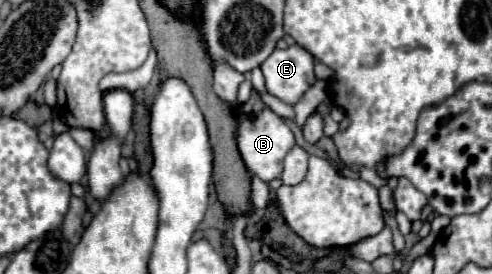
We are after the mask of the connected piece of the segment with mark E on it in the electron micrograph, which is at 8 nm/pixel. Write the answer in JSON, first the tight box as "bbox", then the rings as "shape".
{"bbox":[261,45,315,105],"shape":[[[301,45],[275,49],[261,65],[269,93],[289,105],[295,105],[315,83],[313,61],[315,59]]]}

